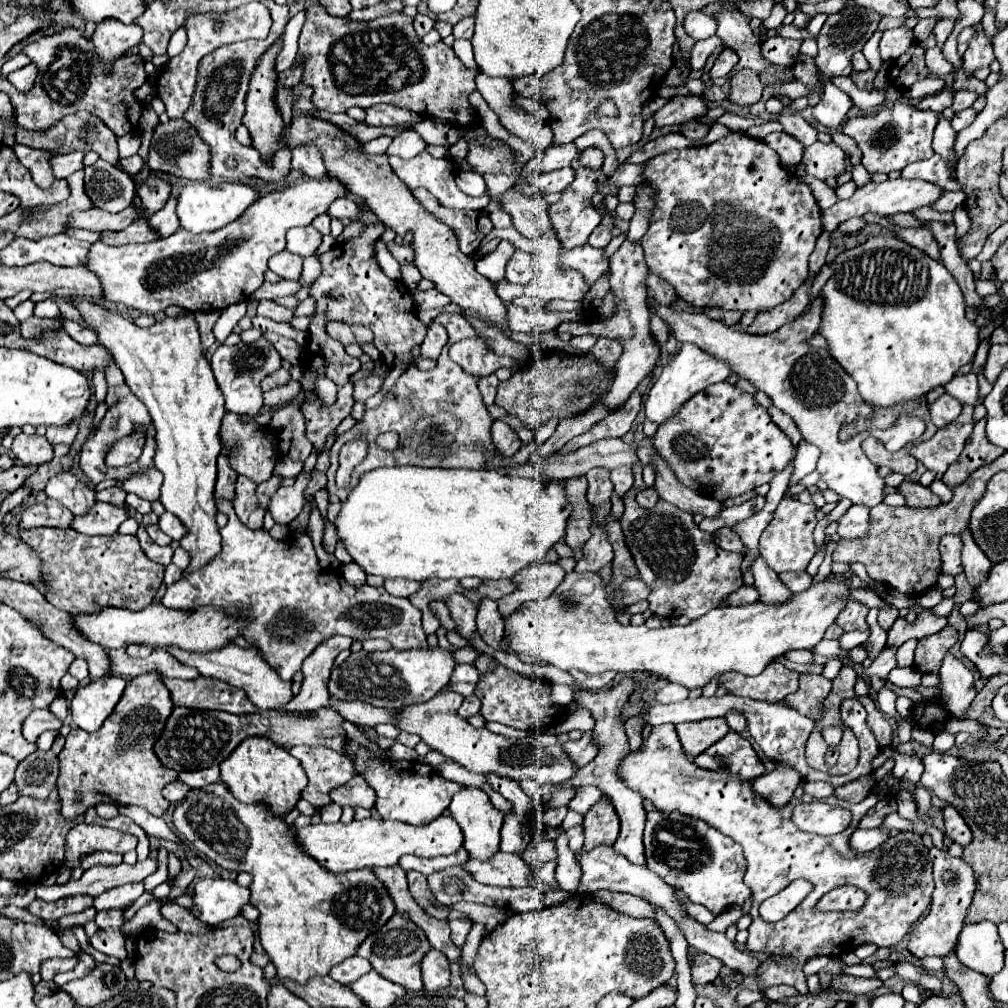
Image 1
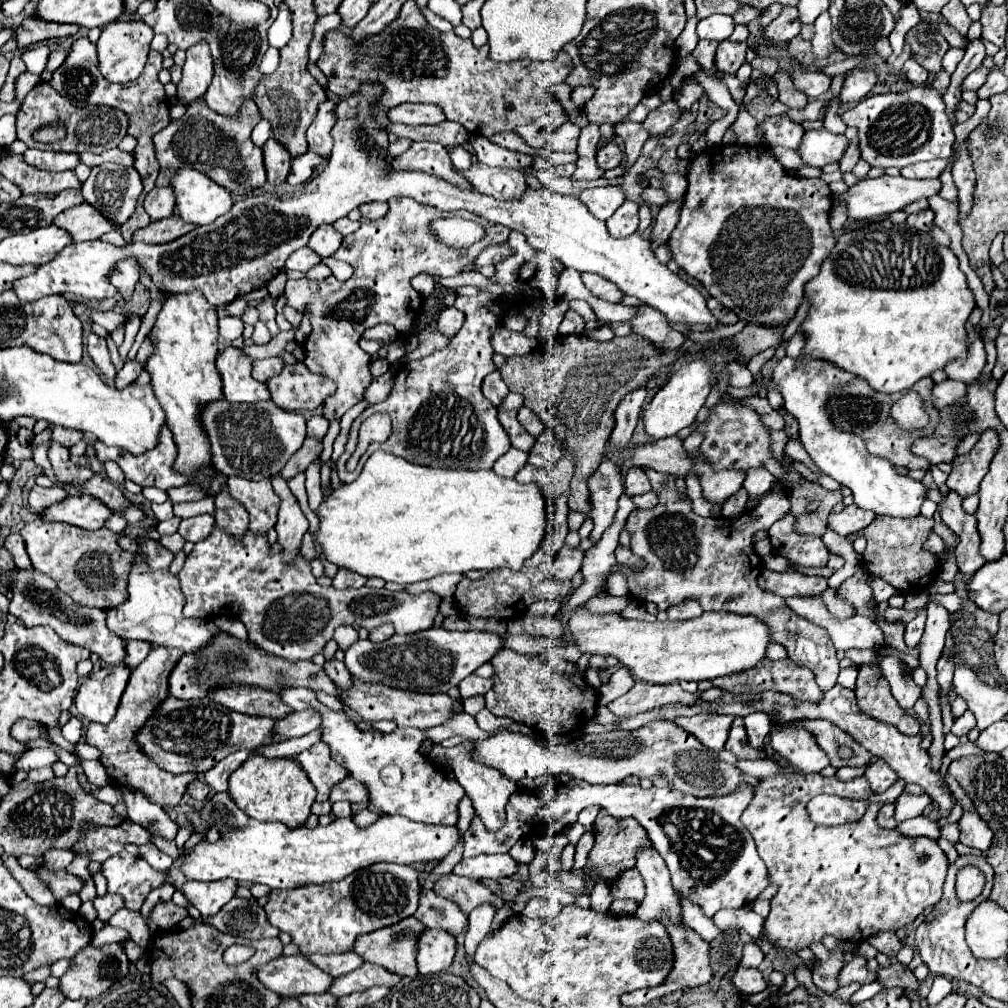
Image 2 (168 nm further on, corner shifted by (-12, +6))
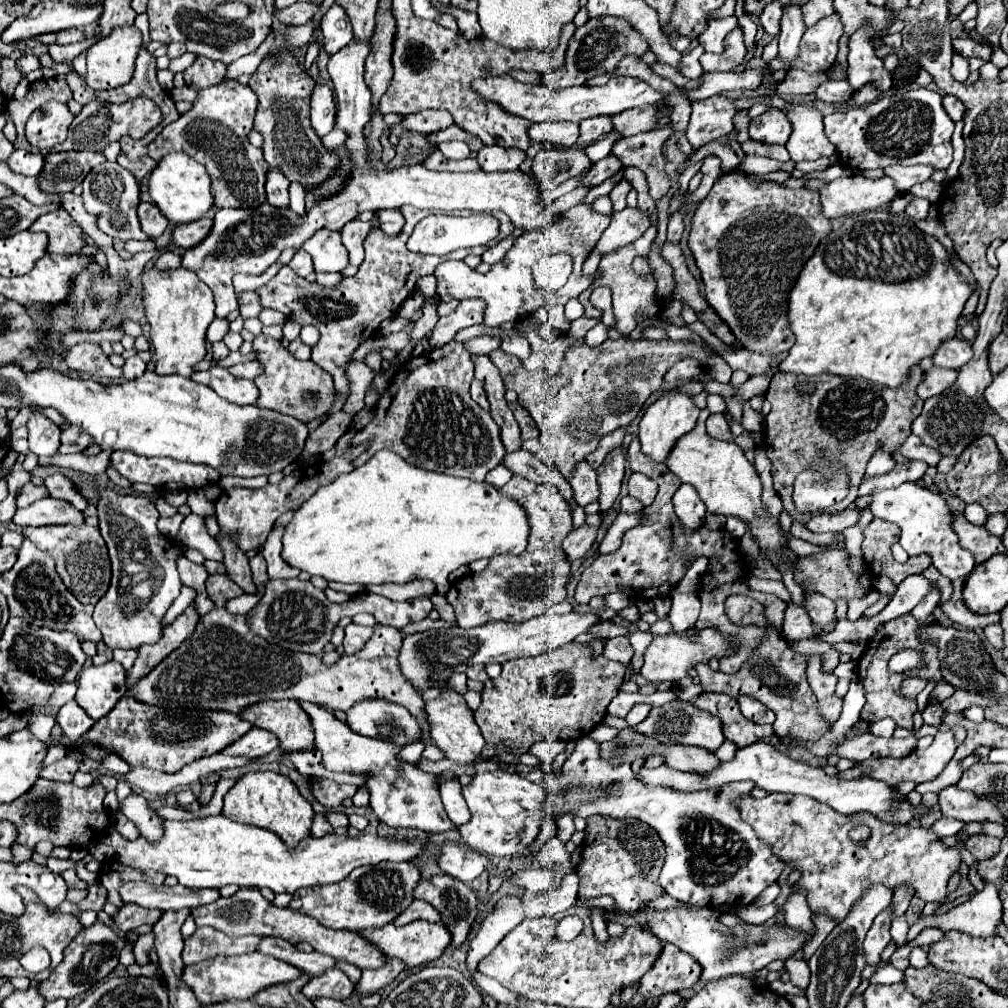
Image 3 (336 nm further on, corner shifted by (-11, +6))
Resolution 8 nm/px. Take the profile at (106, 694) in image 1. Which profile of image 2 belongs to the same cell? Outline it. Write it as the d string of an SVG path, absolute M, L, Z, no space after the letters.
M104 666L98 672L88 674L74 698L78 714L88 718L90 722L108 724L118 708L120 696L128 684L130 668L120 666Z

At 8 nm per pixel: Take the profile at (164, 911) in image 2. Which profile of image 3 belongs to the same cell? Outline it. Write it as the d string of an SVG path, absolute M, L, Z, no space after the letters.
M125 904L123 908L119 908L119 912L113 918L115 926L121 932L129 932L141 924L155 924L159 920L161 912L159 910L147 910L141 906L133 906L133 904Z

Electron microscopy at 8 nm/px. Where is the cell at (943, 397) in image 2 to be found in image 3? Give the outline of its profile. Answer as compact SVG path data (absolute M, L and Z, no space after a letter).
M933 366L931 370L925 372L921 384L917 386L917 396L921 400L927 400L935 394L941 394L945 388L953 386L953 382L957 380L957 372L955 370L943 370L939 366Z

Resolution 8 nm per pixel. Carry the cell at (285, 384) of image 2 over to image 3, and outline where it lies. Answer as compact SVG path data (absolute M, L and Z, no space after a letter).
M259 334L253 340L253 352L259 354L257 360L263 364L263 374L259 374L253 380L255 386L259 388L259 398L257 398L255 406L293 416L305 424L309 420L327 416L333 402L337 400L331 374L327 374L312 360L297 360L279 340L265 336L265 334Z

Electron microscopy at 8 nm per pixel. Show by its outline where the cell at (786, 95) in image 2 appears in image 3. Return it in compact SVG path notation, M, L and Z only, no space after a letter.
M787 4L781 16L781 32L779 32L779 58L783 62L791 62L799 54L799 42L805 32L805 24L801 18L799 4Z

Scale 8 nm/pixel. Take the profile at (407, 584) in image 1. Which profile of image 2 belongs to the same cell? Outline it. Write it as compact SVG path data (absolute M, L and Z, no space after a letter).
M442 574L442 576L434 576L430 580L422 580L422 582L414 582L414 584L406 584L404 588L410 594L422 594L424 590L436 592L438 596L450 596L456 590L456 584L462 576L460 574Z

